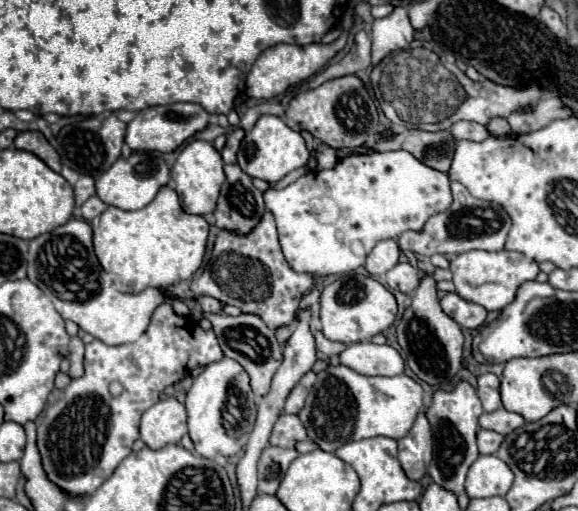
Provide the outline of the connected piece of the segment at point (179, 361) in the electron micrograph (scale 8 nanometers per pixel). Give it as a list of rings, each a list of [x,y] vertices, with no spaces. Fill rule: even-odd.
[[[160,305],[150,321],[148,331],[130,345],[118,345],[110,347],[102,341],[94,339],[86,345],[84,355],[84,375],[76,381],[72,381],[66,389],[54,393],[42,415],[36,419],[38,427],[38,449],[42,455],[42,465],[46,469],[46,475],[50,481],[54,481],[58,487],[66,489],[70,495],[92,495],[118,467],[122,459],[126,459],[132,451],[134,441],[138,439],[138,425],[142,419],[142,413],[156,405],[160,401],[160,395],[166,387],[178,383],[182,377],[186,377],[194,367],[208,365],[222,359],[222,351],[218,349],[218,341],[214,337],[214,331],[204,331],[198,321],[192,317],[180,317],[172,311],[172,305]],[[112,381],[122,383],[124,391],[118,397],[112,397],[108,387]]]

